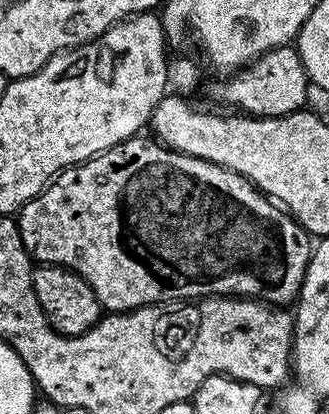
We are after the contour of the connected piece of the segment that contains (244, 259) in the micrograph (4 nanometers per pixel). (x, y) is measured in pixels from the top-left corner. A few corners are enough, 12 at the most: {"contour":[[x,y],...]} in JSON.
{"contour":[[135,136],[18,211],[106,312],[289,307],[312,242],[220,164]]}

